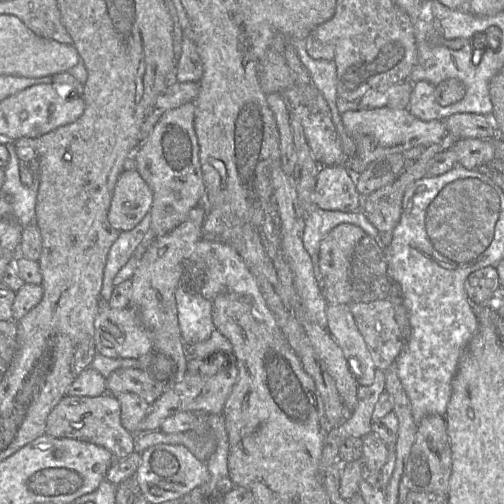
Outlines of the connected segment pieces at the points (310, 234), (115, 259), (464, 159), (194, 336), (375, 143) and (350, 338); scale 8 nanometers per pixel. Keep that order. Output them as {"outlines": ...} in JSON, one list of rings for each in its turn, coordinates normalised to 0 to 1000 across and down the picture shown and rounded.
{"outlines":[[[[623,409],[605,433],[601,458],[601,486],[617,510],[621,540],[637,571],[637,542],[633,534],[633,494],[639,474],[665,448],[694,442],[720,454],[720,458],[754,482],[748,452],[730,437],[714,415],[702,421],[643,417]]],[[[292,423],[264,454],[238,460],[230,478],[222,484],[212,506],[204,542],[200,591],[212,599],[218,595],[228,569],[224,554],[236,536],[254,520],[270,492],[284,476],[300,446],[300,425]]],[[[909,274],[895,288],[907,312],[907,327],[942,337],[978,313],[980,294],[974,276]]],[[[359,563],[347,575],[351,635],[367,685],[409,677],[427,647],[421,597]]],[[[710,216],[687,220],[677,232],[688,264],[706,288],[706,304],[687,329],[702,349],[716,345],[734,323],[760,310],[800,304],[825,290],[849,292],[877,282],[887,268],[881,238],[839,240],[817,228],[810,216]]],[[[651,601],[647,629],[649,655],[679,692],[708,762],[736,764],[746,728],[690,603]]]]}

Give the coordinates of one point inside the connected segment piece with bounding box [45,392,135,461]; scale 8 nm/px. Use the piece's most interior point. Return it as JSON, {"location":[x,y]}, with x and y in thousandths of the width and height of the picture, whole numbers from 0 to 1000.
{"location":[192,833]}

